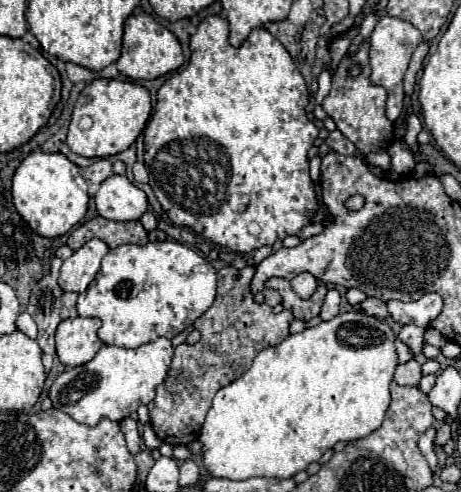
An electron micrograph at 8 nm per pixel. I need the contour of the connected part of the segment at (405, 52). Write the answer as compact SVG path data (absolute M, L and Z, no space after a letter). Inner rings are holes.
M383 16L375 30L371 32L371 38L369 38L369 44L371 44L371 50L369 50L369 66L371 66L371 76L369 80L373 84L379 84L387 90L389 98L387 98L387 108L385 108L385 116L395 122L397 116L401 114L403 110L403 74L409 66L409 60L411 60L411 54L413 50L421 44L421 32L415 28L415 26L409 26L409 22L405 20L399 20L399 18L391 18L391 16Z

